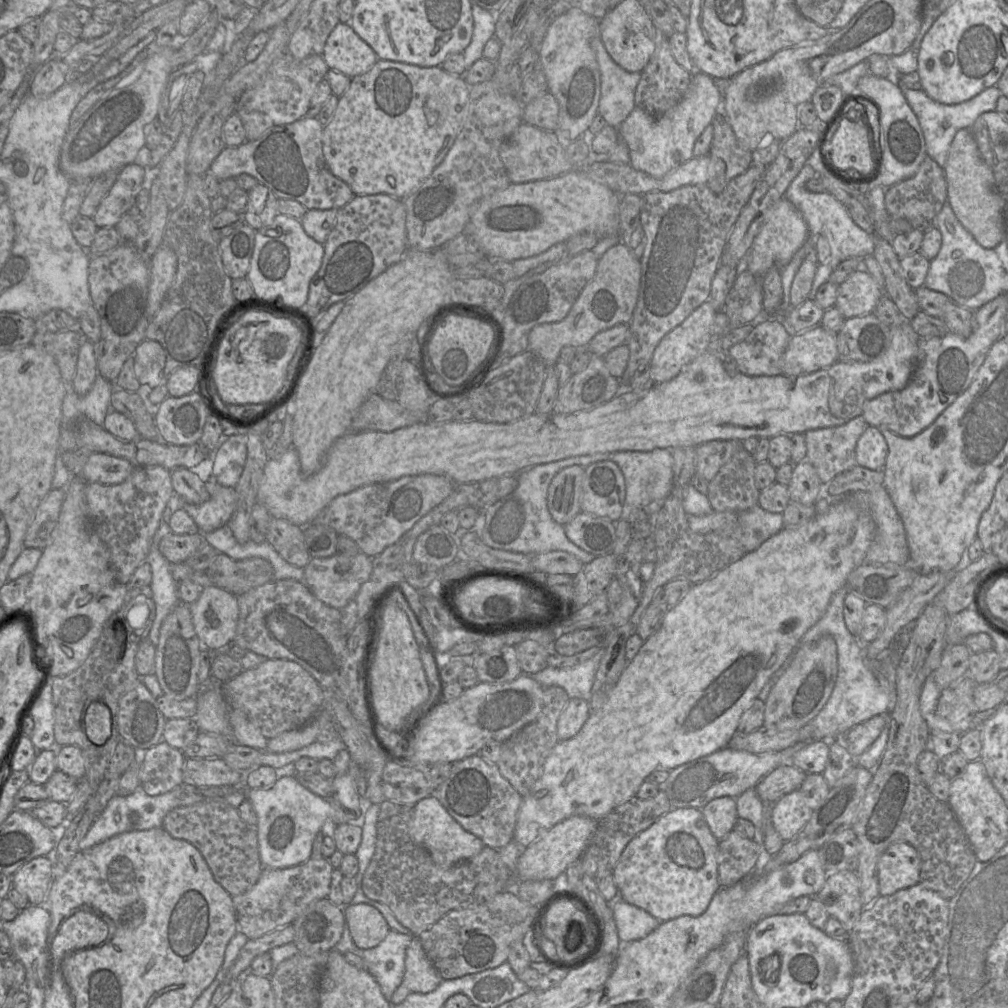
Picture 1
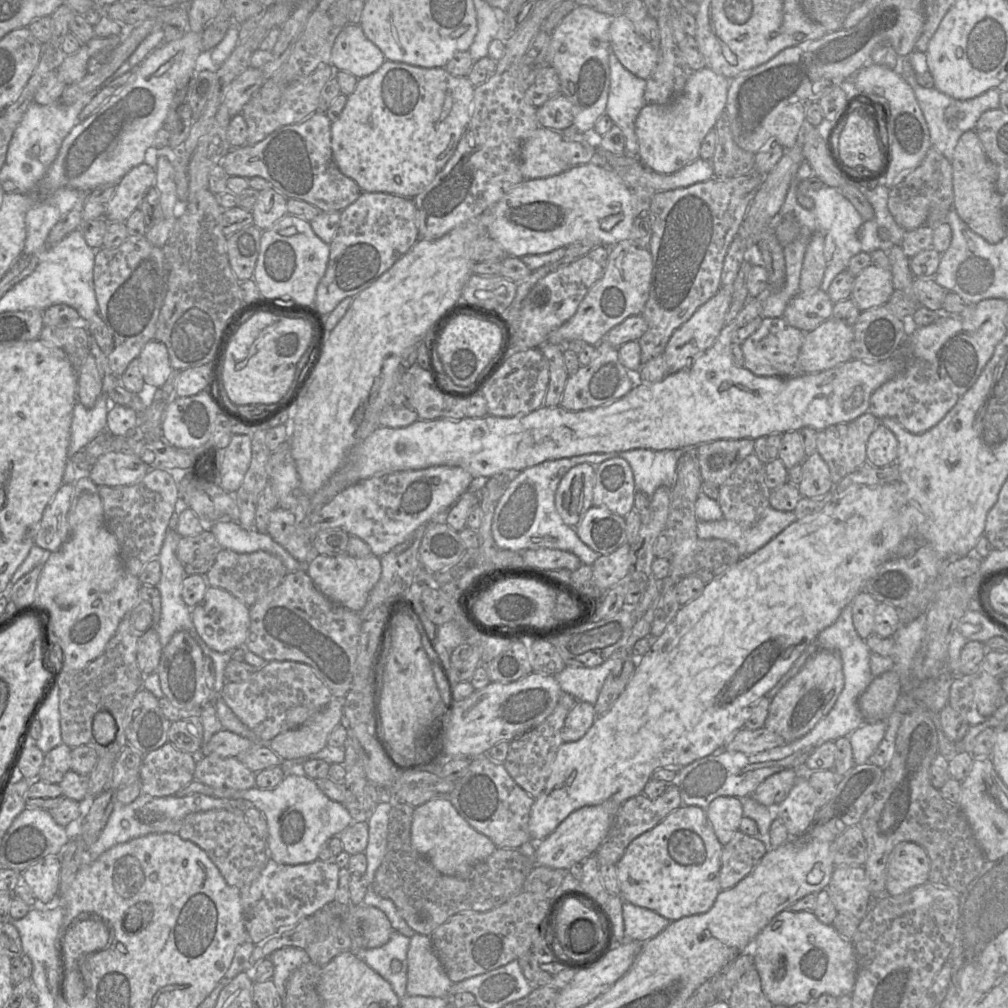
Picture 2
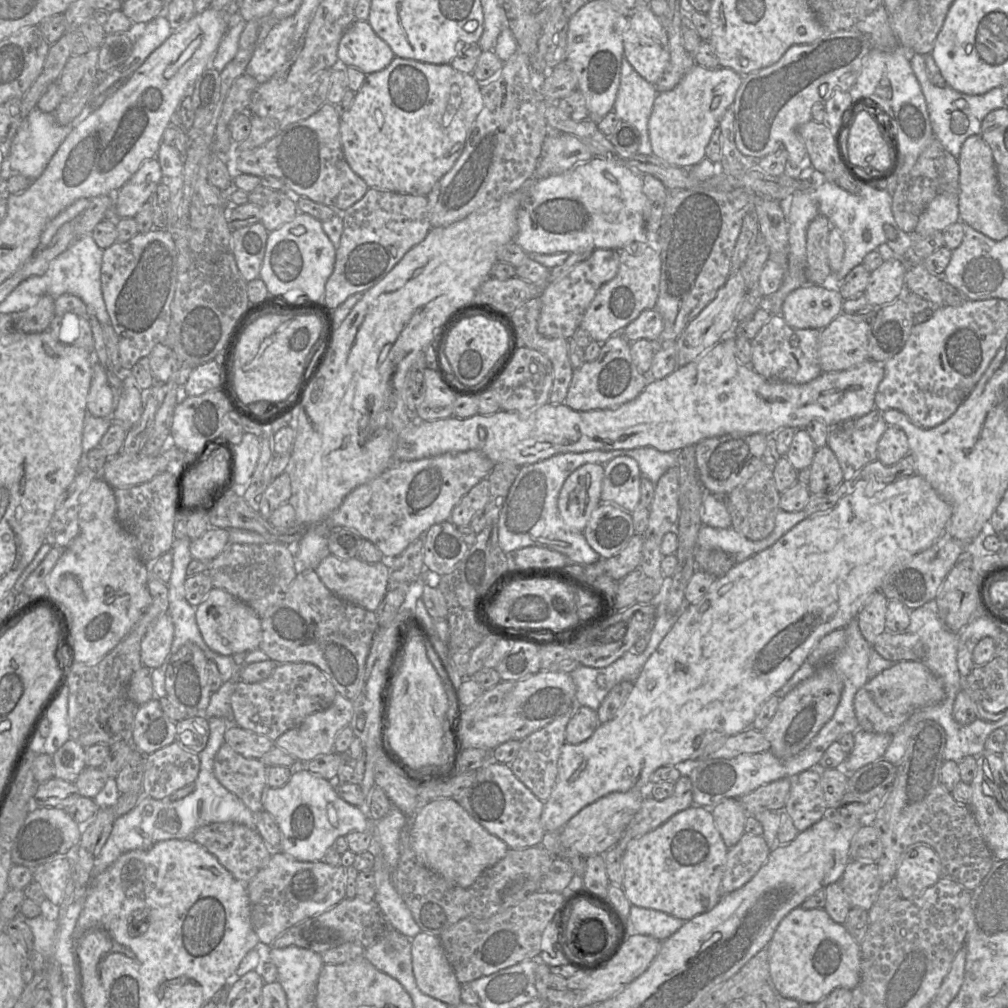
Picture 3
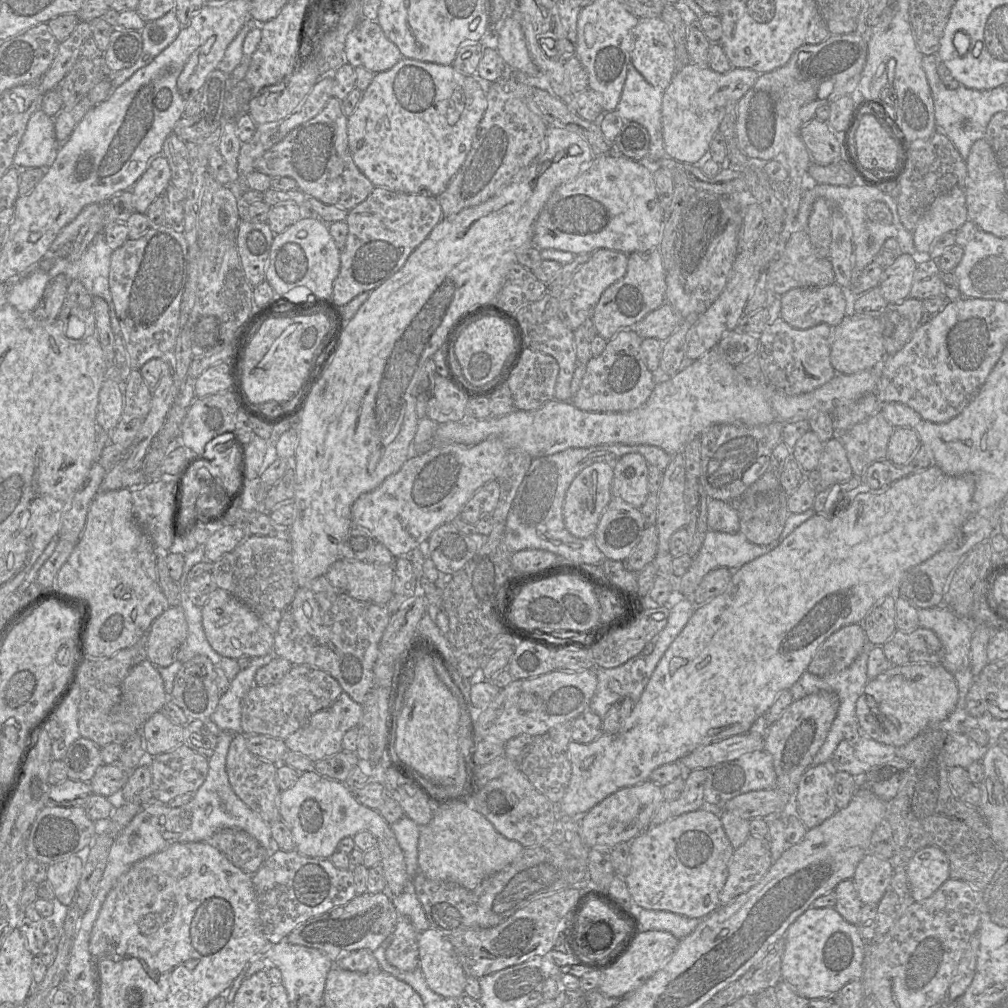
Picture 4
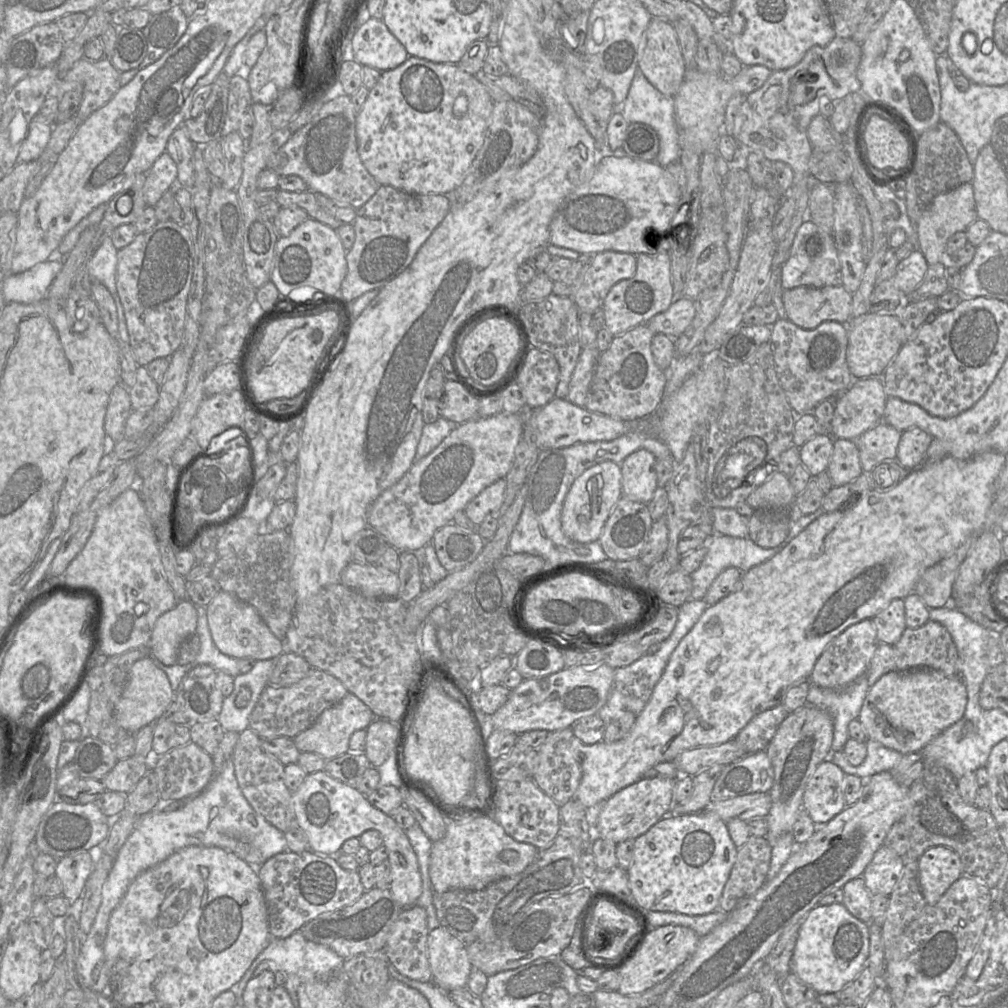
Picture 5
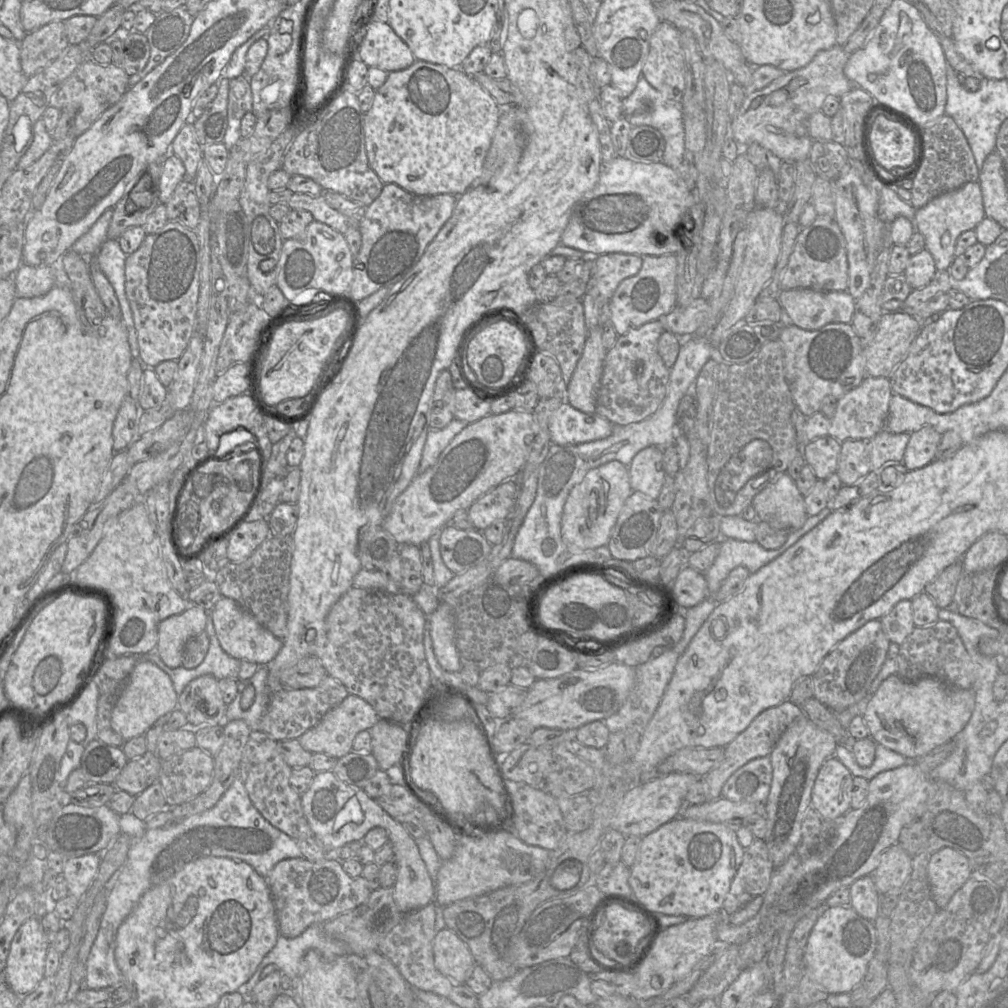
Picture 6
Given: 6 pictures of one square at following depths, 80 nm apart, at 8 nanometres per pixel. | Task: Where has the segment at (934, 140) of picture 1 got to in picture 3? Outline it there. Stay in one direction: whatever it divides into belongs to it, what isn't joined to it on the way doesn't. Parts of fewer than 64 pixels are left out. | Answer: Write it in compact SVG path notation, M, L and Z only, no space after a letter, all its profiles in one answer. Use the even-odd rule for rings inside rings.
M911 52L910 64L926 101L933 136L957 158L964 141L971 135L981 133L981 123L985 116L995 109L1005 107L1002 87L995 87L979 95L963 94L951 87L943 88L932 84L923 55Z

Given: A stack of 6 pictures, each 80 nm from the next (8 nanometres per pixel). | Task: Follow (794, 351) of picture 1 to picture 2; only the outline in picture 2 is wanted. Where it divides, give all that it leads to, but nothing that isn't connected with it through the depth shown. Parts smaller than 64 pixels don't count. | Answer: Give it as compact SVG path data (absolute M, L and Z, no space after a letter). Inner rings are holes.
M833 317L821 323L816 329L806 332L798 357L803 374L821 372L851 360L853 338L852 326Z

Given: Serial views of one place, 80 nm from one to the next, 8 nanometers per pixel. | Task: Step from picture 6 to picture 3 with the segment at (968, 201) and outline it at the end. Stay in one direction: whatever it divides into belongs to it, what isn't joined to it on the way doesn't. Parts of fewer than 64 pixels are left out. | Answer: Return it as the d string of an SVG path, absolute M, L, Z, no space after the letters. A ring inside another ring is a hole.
M958 192L943 193L936 196L924 209L915 227L921 236L935 231L943 231L951 224L960 221Z

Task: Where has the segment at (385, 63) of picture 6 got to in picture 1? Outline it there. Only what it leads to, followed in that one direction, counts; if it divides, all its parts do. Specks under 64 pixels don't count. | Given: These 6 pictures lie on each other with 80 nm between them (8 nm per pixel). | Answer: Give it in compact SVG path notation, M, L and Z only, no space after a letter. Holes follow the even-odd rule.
M345 23L335 26L321 56L330 70L349 78L367 73L378 60L374 50Z

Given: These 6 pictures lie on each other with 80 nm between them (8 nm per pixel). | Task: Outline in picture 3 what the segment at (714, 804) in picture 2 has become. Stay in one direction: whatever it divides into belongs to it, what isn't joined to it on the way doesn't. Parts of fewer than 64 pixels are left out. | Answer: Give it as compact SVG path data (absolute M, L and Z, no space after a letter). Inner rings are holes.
M723 799L709 809L725 845L728 849L736 845L745 833L748 817L739 799Z

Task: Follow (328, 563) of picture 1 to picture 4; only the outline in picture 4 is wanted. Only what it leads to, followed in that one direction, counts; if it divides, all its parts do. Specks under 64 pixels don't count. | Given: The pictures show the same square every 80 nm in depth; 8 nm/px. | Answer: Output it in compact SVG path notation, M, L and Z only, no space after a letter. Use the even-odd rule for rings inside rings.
M337 559L325 573L327 580L354 599L386 605L393 591L393 565Z

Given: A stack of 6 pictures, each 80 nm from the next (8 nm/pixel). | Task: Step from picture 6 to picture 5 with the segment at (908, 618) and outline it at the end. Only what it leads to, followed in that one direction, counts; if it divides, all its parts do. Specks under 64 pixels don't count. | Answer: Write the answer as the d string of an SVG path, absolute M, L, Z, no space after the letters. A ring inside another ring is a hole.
M894 599L872 618L879 643L894 645L905 631L905 604L903 599Z

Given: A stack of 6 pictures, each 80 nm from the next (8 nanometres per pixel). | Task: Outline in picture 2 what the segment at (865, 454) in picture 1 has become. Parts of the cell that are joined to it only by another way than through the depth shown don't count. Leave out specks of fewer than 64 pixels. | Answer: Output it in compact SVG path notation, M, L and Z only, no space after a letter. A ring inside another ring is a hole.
M878 425L869 437L866 447L867 461L877 467L885 467L896 462L898 440L894 433L883 425Z

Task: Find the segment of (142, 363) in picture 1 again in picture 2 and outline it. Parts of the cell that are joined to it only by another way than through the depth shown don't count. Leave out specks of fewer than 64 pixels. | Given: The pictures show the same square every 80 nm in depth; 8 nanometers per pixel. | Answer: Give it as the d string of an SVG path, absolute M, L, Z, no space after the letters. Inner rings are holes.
M157 340L147 342L138 359L146 384L160 388L172 373L168 352L162 342Z

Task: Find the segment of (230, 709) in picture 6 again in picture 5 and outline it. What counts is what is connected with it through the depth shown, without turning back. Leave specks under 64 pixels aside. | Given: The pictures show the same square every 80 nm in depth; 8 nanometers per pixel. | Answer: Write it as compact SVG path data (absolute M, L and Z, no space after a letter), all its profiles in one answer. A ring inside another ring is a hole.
M278 659L256 660L247 673L239 673L234 678L231 694L224 697L222 709L217 716L224 731L240 733L249 728L249 717L259 697L268 685L271 670Z

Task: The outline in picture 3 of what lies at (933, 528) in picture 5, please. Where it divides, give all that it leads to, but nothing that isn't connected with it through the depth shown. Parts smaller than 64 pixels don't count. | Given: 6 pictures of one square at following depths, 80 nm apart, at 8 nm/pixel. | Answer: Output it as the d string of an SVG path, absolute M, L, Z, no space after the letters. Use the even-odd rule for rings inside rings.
M914 474L902 478L900 480L888 483L888 484L874 484L873 482L856 482L854 488L843 495L835 506L829 510L824 512L815 512L814 514L806 517L804 520L797 523L793 528L791 528L787 533L785 533L781 538L779 538L772 546L766 548L765 550L753 555L752 557L738 562L733 565L733 567L723 576L718 577L714 583L710 586L708 592L705 596L696 604L688 605L684 608L681 615L678 617L676 623L670 629L668 634L663 638L657 649L651 654L645 665L643 666L639 676L633 682L633 688L629 693L625 703L622 707L617 711L616 715L609 721L605 723L600 723L599 726L596 728L594 733L591 737L587 740L579 743L579 744L570 744L565 743L561 749L561 754L558 760L558 775L556 779L555 786L552 790L550 797L544 802L543 811L541 814L541 823L545 830L545 832L551 831L560 831L564 825L574 816L576 815L581 809L586 807L587 805L595 802L599 798L612 793L612 792L627 792L627 791L647 791L650 783L650 776L652 773L660 767L666 766L676 766L679 763L694 763L695 761L701 759L705 748L722 739L727 738L733 735L736 735L752 726L752 723L762 706L762 704L769 699L771 696L775 694L792 676L793 674L800 668L800 666L807 660L810 652L815 647L815 645L819 642L819 640L827 635L828 633L837 630L839 628L844 628L852 619L856 619L858 612L862 608L865 601L875 592L879 591L880 585L882 580L886 576L886 574L896 565L910 560L916 554L926 550L930 546L932 546L946 531L947 523L949 522L952 515L952 508L950 504L944 500L935 490L934 488L920 475Z

